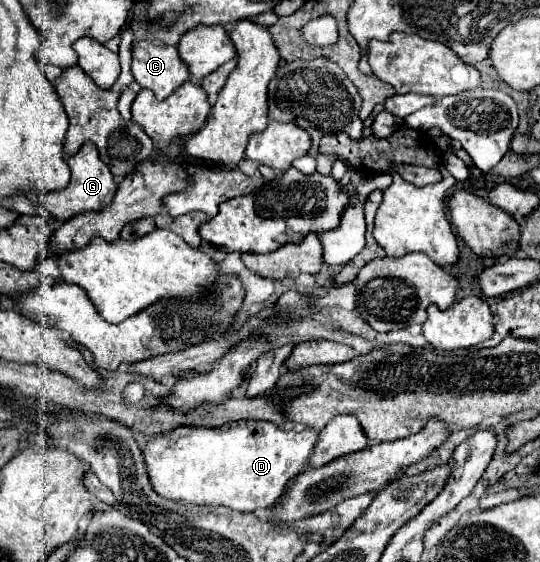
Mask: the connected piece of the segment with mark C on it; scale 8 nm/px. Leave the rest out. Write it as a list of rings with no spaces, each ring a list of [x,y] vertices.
[[[140,40],[132,44],[132,76],[142,88],[152,90],[156,100],[164,100],[168,94],[172,94],[178,86],[182,86],[188,80],[190,72],[186,64],[180,60],[174,46],[164,46],[164,44],[158,46],[154,42]]]

